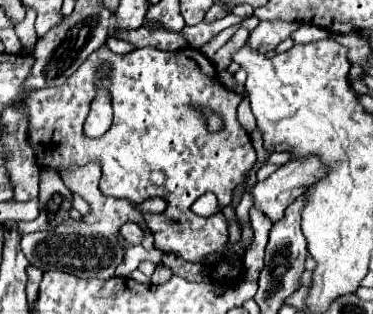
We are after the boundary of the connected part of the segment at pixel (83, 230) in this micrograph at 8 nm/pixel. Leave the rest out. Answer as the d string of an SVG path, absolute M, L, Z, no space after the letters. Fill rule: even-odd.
M90 161L86 165L72 165L60 169L60 175L70 187L70 191L78 193L88 205L90 211L82 215L78 221L62 223L56 229L50 231L40 231L40 233L30 233L22 237L22 251L30 265L38 267L40 271L66 271L76 277L96 277L96 279L110 279L114 277L114 269L122 263L124 259L124 247L118 243L118 233L120 227L128 221L142 219L142 213L164 213L166 211L166 201L162 199L148 199L142 205L132 205L128 199L116 199L116 197L106 197L98 189L98 181L102 175L102 169L96 161Z

